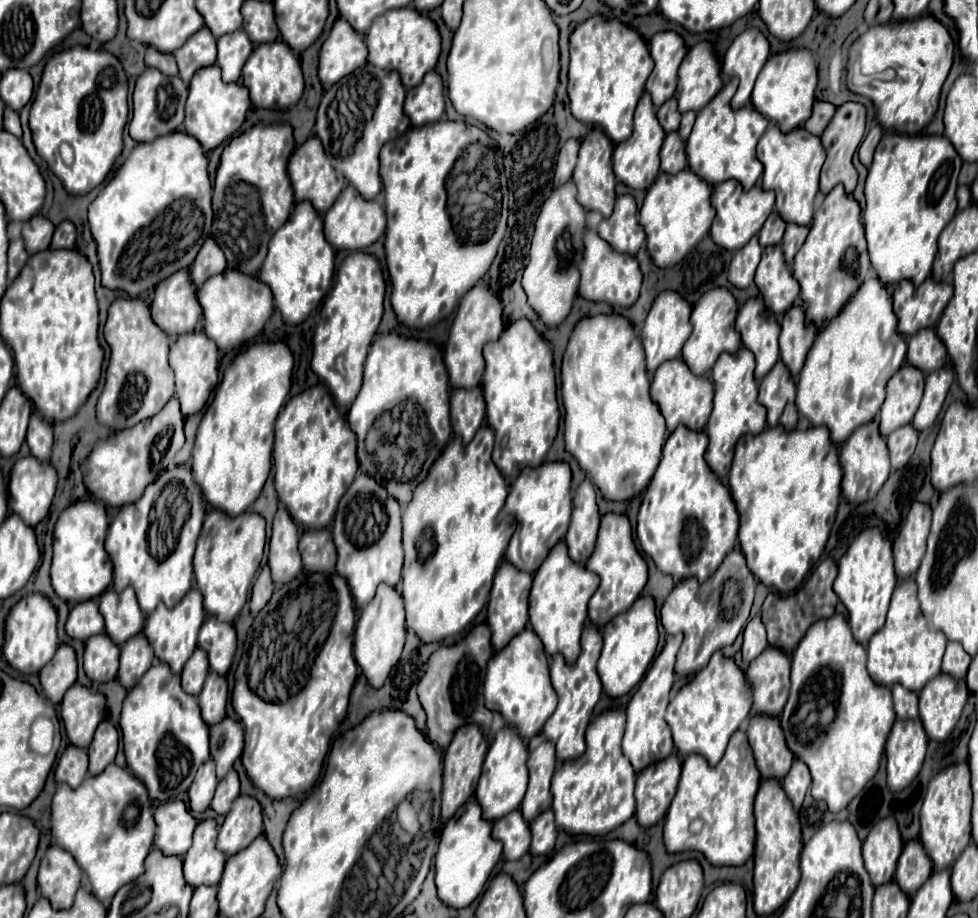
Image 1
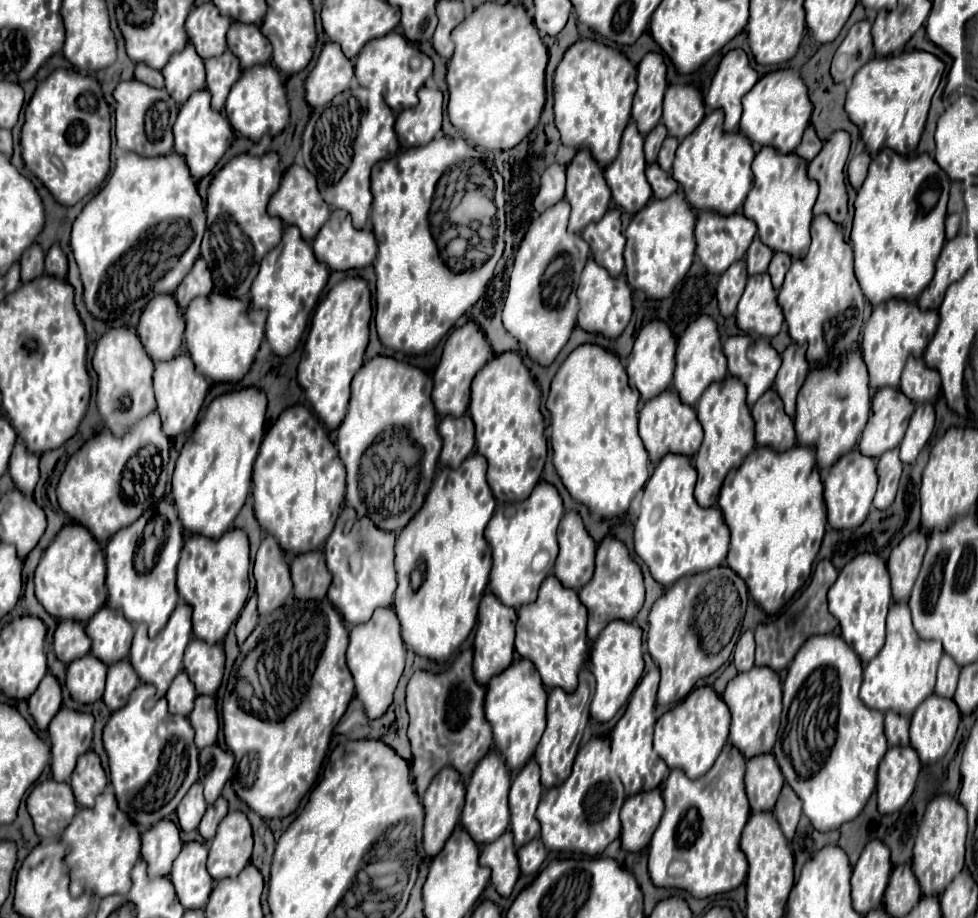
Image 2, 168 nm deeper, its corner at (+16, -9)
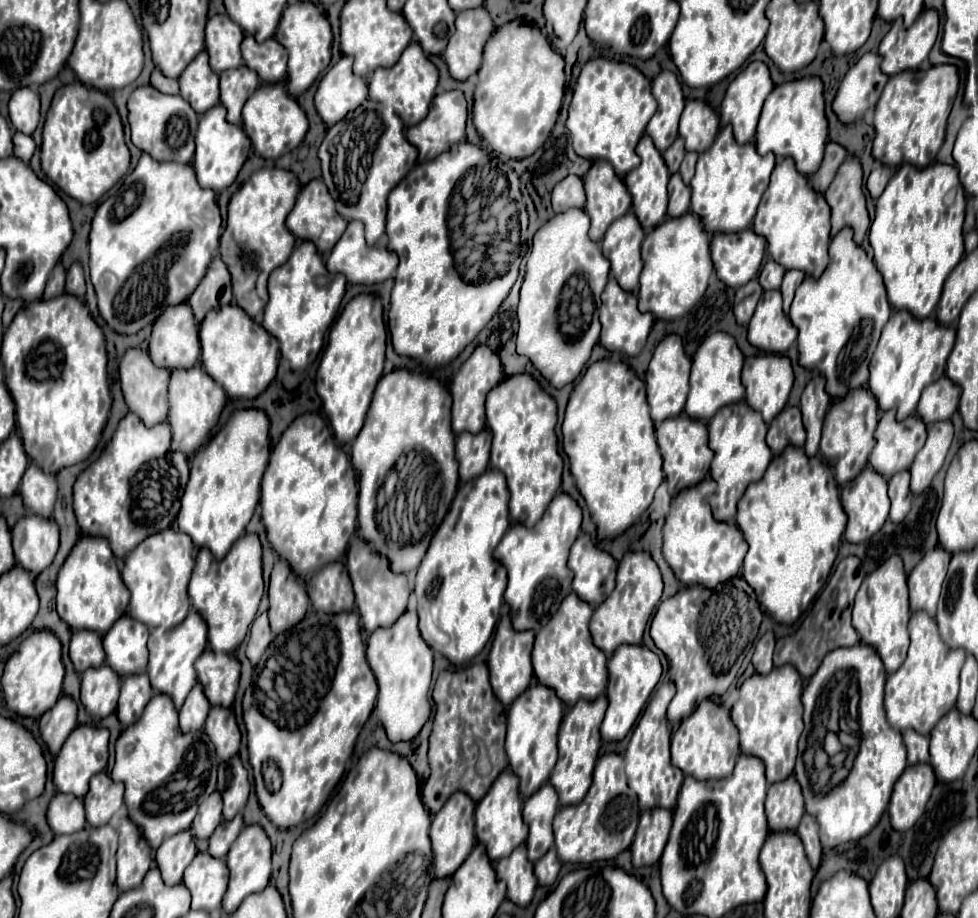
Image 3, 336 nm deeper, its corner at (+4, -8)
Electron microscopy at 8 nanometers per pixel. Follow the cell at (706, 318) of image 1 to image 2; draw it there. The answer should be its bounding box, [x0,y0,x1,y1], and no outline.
[672,315,728,407]

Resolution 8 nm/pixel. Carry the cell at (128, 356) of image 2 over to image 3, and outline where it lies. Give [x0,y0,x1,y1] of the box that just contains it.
[118,348,170,428]

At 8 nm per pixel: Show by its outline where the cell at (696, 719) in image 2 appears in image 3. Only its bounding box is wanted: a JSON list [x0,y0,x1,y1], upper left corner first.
[670,700,740,780]

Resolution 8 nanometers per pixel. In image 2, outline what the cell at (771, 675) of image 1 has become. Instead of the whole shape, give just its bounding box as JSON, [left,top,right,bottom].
[722,667,782,759]

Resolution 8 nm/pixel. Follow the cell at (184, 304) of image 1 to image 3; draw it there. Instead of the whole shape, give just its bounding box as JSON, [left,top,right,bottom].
[148,304,200,370]

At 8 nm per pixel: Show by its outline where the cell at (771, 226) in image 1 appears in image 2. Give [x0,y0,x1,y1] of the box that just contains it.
[746,239,772,275]

